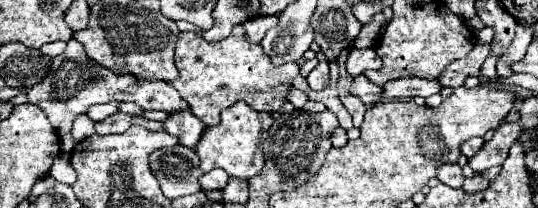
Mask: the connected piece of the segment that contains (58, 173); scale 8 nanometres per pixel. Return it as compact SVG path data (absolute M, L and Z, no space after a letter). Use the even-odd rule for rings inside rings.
M61 153L61 155L55 159L49 175L51 175L53 179L57 179L57 181L63 181L63 183L69 183L69 185L71 185L71 183L77 179L77 173L75 173L75 169L73 169L73 165L71 165L71 155L69 155L69 153Z

